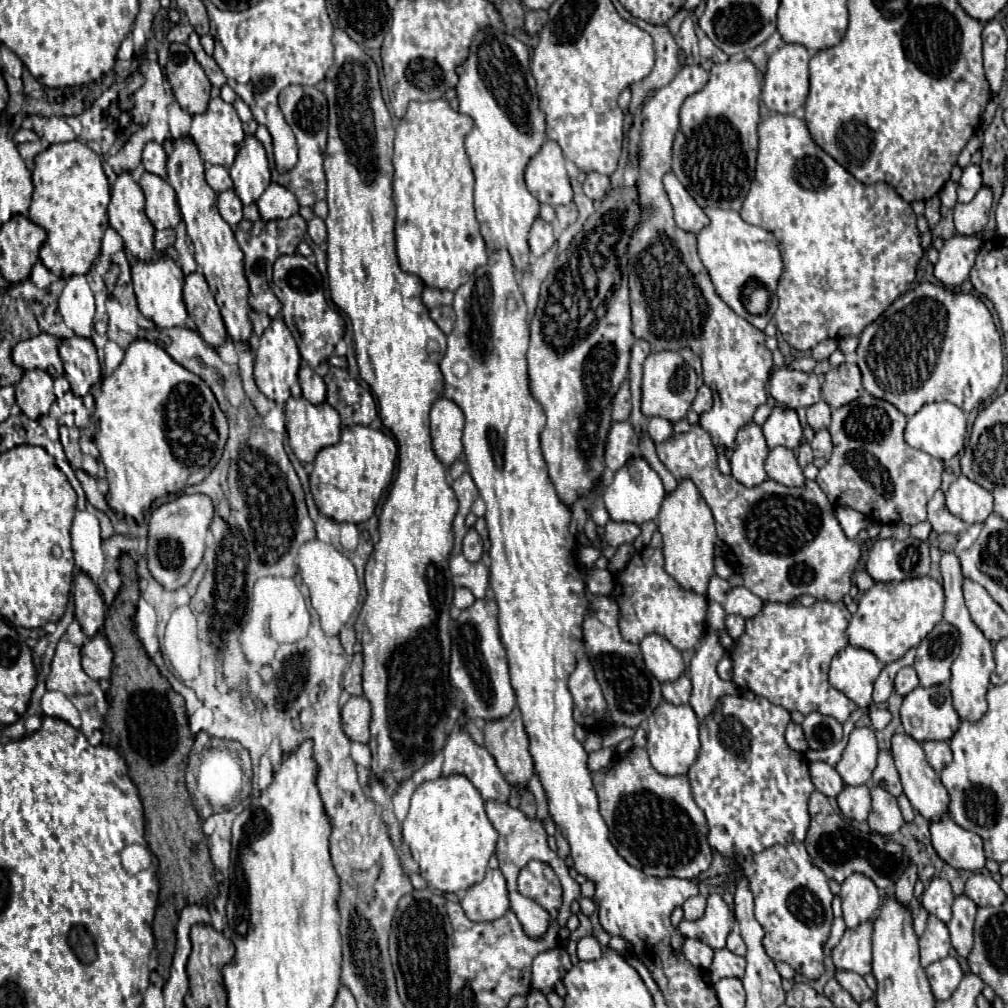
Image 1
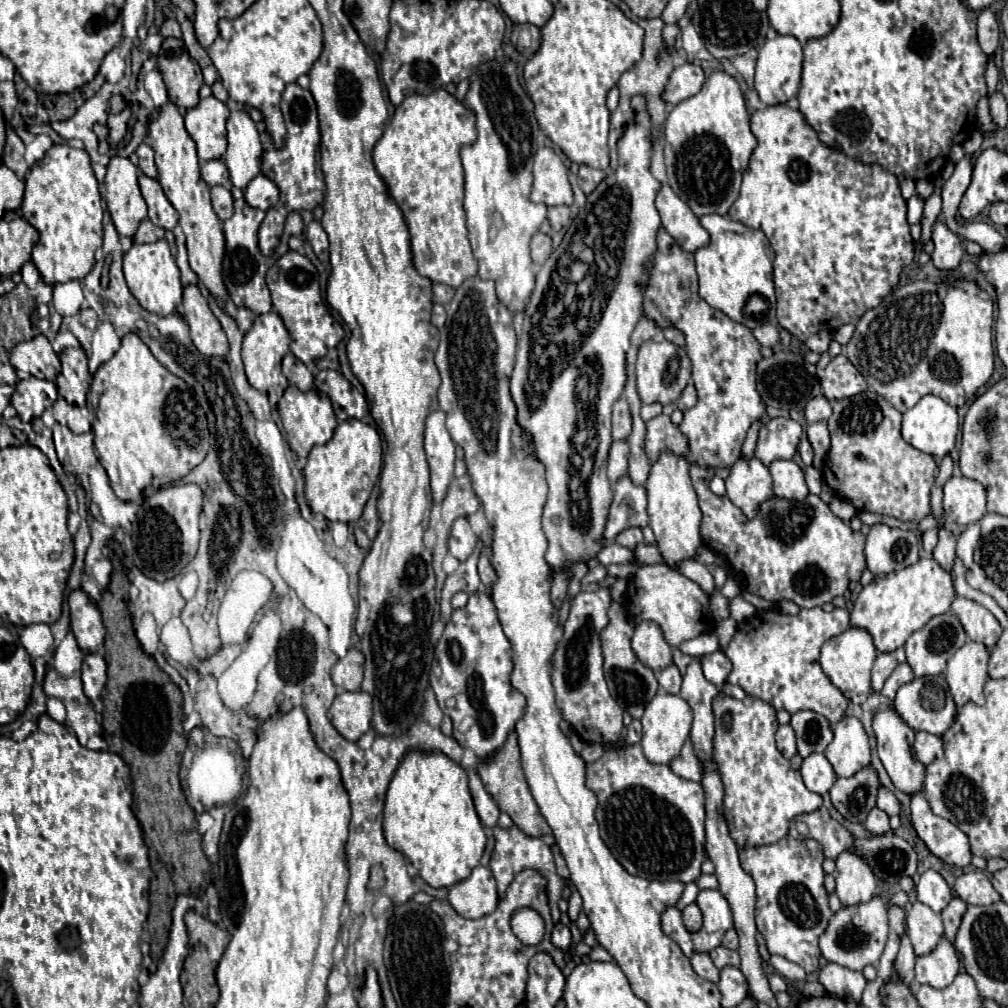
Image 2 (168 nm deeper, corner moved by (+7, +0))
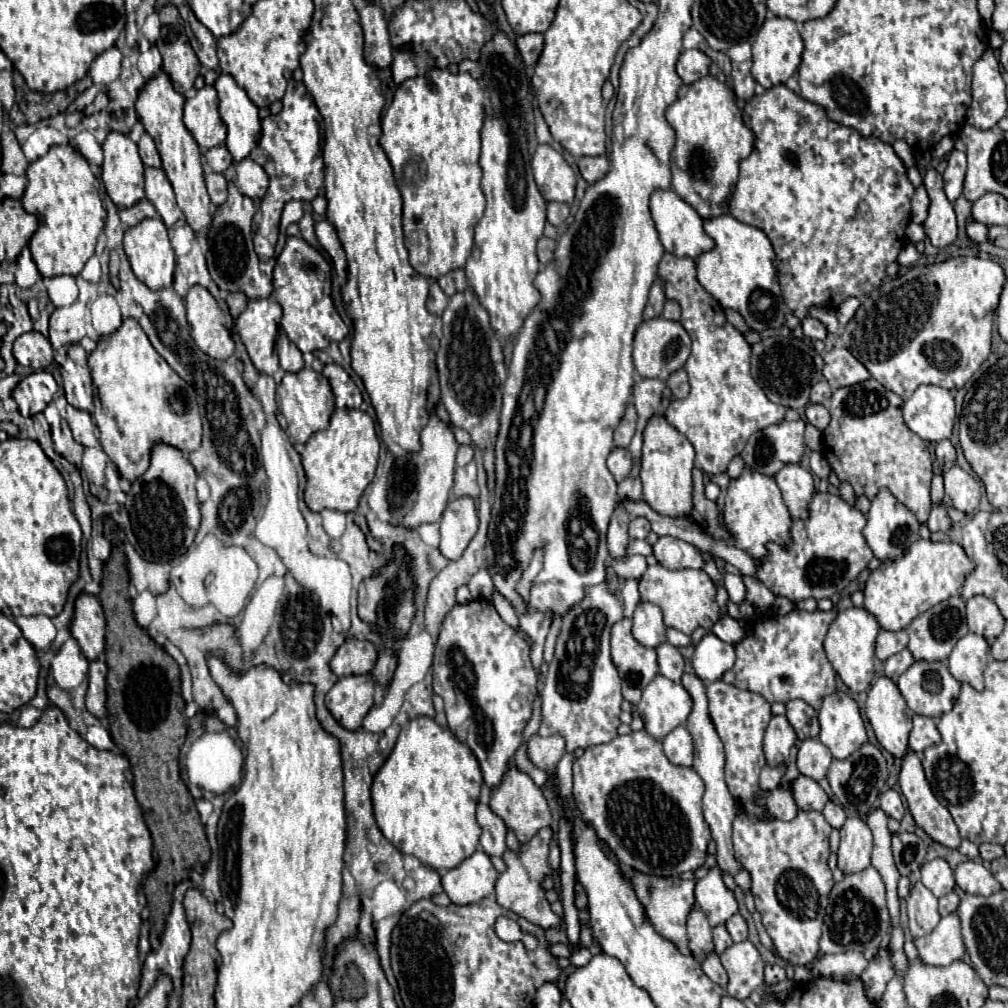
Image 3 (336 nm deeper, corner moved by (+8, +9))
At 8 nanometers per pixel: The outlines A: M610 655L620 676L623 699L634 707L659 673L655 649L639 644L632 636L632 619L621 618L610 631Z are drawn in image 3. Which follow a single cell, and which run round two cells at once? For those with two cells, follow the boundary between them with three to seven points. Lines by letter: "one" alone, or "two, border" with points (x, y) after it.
A: one

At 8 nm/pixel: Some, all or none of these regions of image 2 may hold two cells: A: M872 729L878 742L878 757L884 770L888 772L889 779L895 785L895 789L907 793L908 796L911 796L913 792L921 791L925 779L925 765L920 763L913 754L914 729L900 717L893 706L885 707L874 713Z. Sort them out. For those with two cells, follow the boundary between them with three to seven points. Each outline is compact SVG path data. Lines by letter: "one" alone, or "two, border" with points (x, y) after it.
A: one

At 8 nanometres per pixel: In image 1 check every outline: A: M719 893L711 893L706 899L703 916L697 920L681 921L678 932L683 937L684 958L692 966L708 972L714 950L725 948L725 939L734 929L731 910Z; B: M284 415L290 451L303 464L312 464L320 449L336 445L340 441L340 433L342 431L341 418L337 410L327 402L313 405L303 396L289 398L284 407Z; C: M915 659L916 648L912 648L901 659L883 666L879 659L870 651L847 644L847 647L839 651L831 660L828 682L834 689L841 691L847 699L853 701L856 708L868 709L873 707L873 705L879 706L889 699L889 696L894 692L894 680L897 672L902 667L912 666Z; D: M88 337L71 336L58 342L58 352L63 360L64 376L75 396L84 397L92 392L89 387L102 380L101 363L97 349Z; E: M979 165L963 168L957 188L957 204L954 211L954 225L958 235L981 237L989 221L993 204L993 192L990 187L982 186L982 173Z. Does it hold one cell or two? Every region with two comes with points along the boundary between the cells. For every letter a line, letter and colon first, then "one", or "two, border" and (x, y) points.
A: two, border (683, 937), (692, 936), (698, 938), (714, 949)
B: one
C: two, border (884, 666), (873, 684), (871, 694), (873, 704)
D: one
E: two, border (981, 185), (971, 200), (957, 202)

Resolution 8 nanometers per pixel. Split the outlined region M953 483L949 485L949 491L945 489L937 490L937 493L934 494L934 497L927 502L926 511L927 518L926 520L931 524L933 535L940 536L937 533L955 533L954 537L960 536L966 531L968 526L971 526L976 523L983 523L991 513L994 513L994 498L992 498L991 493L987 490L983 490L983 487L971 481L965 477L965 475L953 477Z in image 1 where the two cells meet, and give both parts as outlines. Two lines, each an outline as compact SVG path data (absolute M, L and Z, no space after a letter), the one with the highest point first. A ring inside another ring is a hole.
M953 477L949 491L945 489L946 506L951 514L971 526L983 523L991 513L994 513L994 498L983 487L965 477Z
M943 489L937 490L934 497L927 502L926 511L926 520L933 527L933 535L940 536L937 533L955 533L954 537L956 538L966 531L966 523L959 517L955 517L947 509Z

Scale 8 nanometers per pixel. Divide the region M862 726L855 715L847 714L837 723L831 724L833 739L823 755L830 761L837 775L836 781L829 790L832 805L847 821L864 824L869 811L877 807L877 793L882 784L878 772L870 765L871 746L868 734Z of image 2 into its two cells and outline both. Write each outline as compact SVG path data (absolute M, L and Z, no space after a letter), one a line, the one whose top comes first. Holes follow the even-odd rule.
M847 714L831 724L833 739L823 755L830 761L837 777L852 777L859 769L870 765L871 746L862 726L855 715Z
M868 765L852 777L837 777L829 796L832 805L844 819L864 824L869 811L877 807L877 793L881 786L878 772Z

